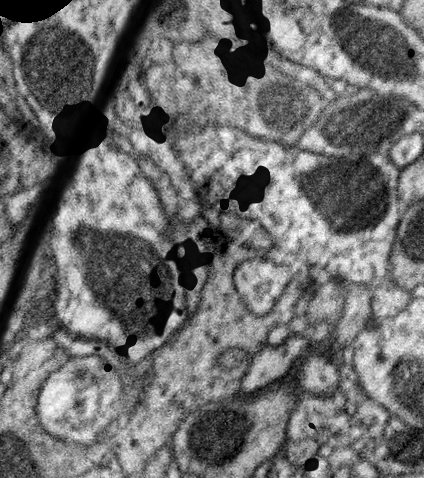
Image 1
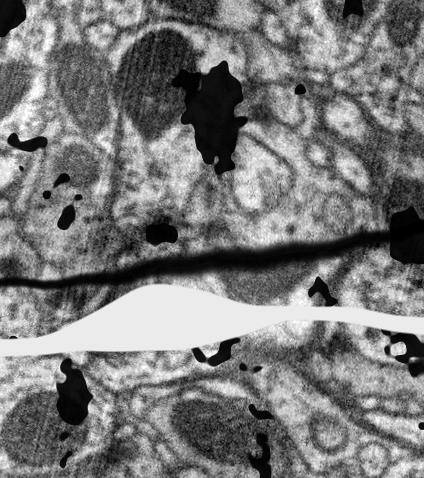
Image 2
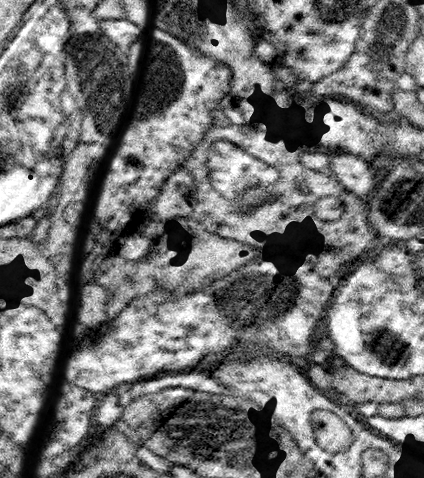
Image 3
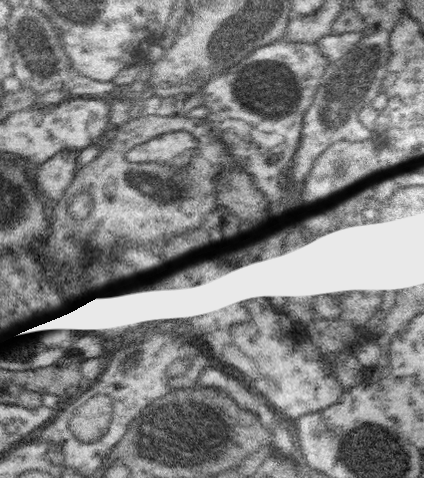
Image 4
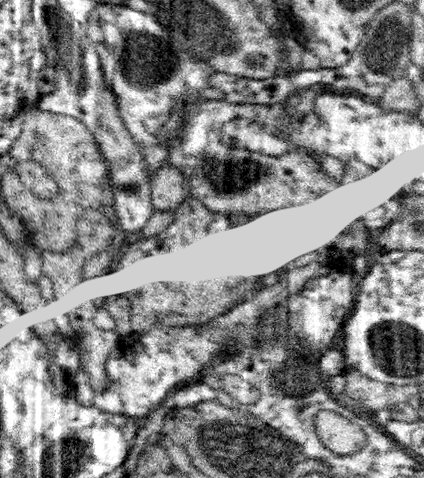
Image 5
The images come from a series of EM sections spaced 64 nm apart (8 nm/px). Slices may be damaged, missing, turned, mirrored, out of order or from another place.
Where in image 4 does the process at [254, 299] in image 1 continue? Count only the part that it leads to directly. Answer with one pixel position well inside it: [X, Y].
[173, 148]

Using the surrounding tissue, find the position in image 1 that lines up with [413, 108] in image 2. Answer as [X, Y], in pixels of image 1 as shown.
[317, 445]

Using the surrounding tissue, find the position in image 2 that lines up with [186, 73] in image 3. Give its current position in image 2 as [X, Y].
[196, 61]

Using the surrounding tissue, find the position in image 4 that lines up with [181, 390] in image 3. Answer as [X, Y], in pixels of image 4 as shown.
[216, 392]

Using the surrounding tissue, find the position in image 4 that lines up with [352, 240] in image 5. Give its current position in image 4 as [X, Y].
[73, 222]

